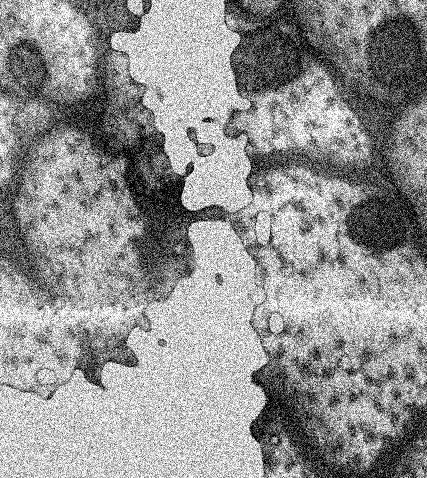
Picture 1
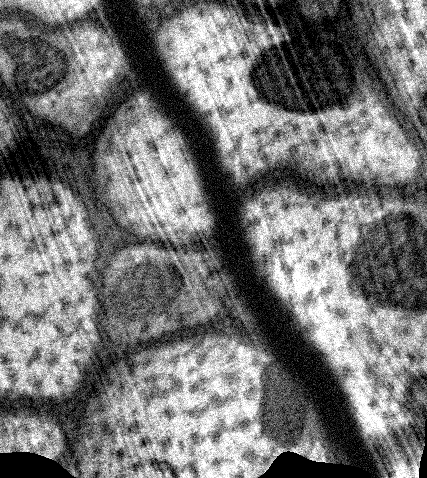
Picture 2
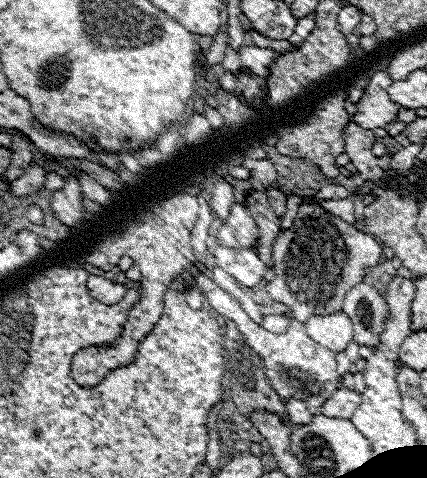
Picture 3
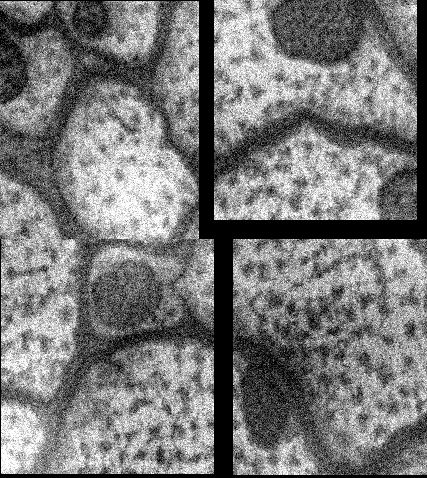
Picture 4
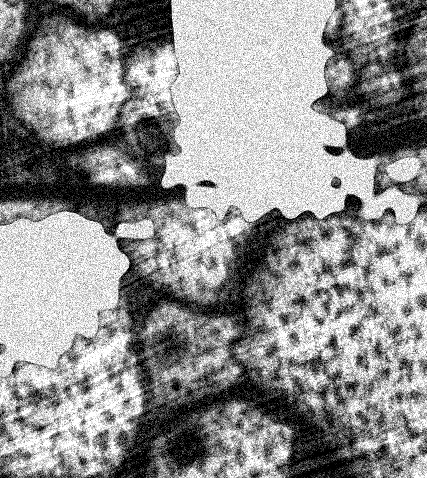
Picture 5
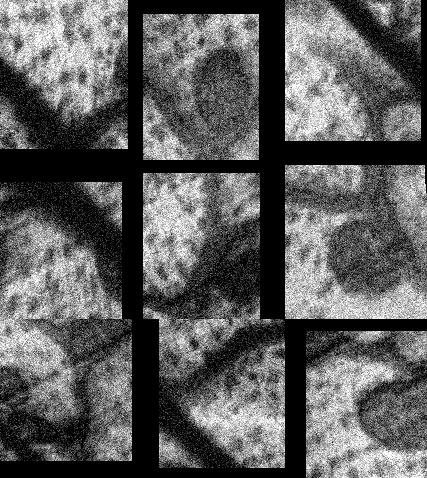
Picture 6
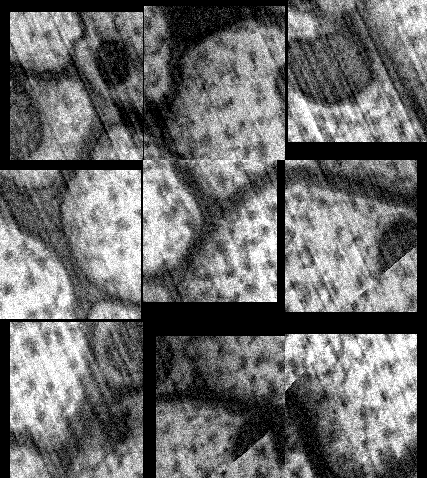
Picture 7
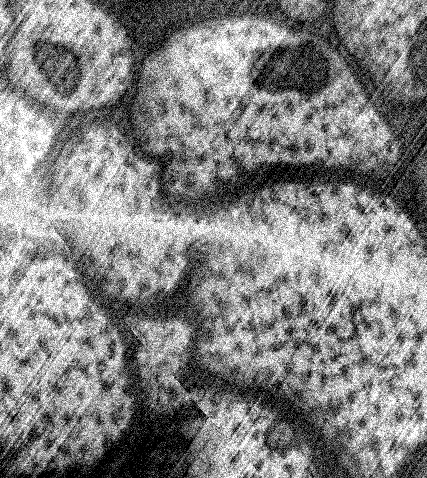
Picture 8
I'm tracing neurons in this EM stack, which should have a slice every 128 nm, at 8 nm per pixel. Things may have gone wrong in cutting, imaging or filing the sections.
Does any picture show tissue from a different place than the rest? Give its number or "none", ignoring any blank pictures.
3

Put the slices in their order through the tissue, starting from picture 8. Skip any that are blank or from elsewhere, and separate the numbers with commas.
8, 1, 6, 7, 4, 2, 5

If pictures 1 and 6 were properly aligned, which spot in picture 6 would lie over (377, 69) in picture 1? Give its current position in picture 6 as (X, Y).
(199, 90)

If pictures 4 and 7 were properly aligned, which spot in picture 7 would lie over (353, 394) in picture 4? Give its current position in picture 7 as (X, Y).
(359, 428)

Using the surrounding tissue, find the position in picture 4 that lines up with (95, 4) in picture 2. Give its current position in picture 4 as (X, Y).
(54, 20)

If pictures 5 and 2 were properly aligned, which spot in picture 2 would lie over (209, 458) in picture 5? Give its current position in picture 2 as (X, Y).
(167, 403)

